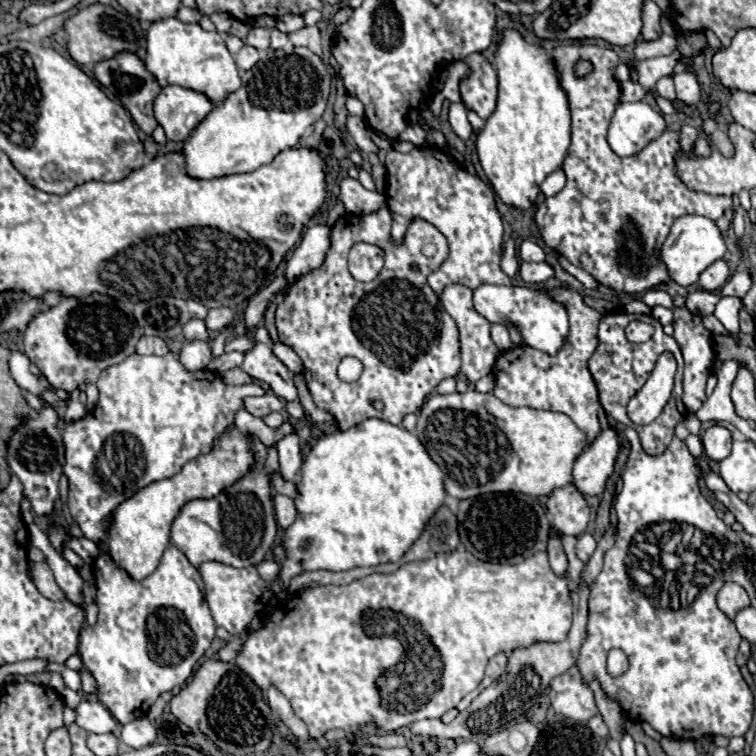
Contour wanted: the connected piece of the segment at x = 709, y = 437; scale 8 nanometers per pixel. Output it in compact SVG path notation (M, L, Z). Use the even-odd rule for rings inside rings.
M714 425L714 427L706 429L706 433L702 435L702 445L704 445L704 455L710 461L720 463L722 459L728 457L730 449L732 449L730 431L724 429L724 427L720 427L720 425Z

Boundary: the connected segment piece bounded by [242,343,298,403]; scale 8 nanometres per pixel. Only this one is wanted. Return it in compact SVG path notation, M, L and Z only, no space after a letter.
M256 343L256 347L244 355L242 369L258 381L264 381L270 385L270 389L276 393L276 397L284 401L296 401L298 391L292 381L292 373L288 367L270 351L268 345Z

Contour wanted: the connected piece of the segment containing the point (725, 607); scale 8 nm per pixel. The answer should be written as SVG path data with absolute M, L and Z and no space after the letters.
M728 581L720 591L718 591L718 607L732 619L736 615L736 609L748 607L750 597L748 593L734 581Z

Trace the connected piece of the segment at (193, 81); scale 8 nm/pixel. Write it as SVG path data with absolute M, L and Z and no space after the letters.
M176 17L160 19L146 31L146 69L154 75L160 87L180 85L204 93L212 103L220 103L228 93L240 87L236 63L226 49L220 33L208 33L198 23L182 23Z

